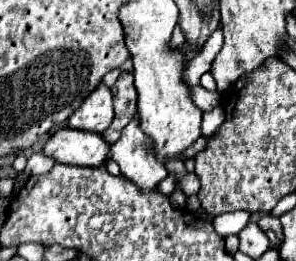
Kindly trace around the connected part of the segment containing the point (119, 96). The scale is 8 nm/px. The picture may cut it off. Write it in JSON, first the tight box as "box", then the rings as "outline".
{"box":[103,73,137,145],"outline":[[[121,73],[111,91],[113,91],[113,101],[115,101],[115,119],[109,125],[109,129],[103,131],[103,139],[107,139],[109,145],[113,145],[119,139],[123,127],[137,113],[137,91],[133,85],[133,75]]]}

